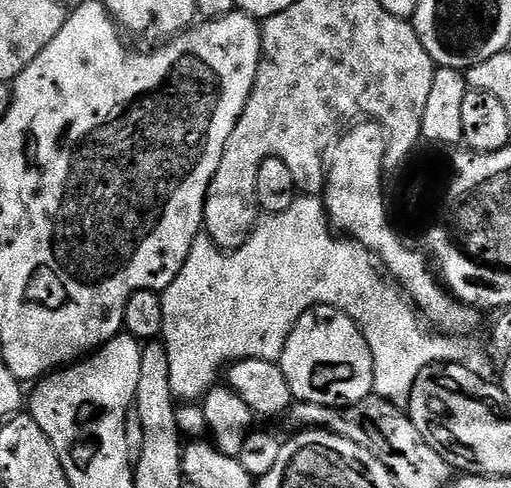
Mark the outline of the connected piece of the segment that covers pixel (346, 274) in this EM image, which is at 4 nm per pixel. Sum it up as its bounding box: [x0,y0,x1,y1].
[160,194,466,409]

